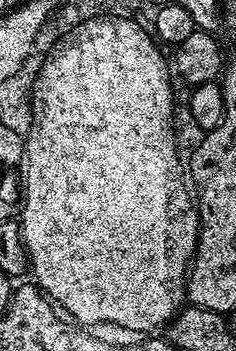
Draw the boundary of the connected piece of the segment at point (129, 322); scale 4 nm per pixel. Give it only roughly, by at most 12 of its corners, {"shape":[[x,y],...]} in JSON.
{"shape":[[132,16],[54,41],[23,137],[38,289],[137,335],[201,218]]}

